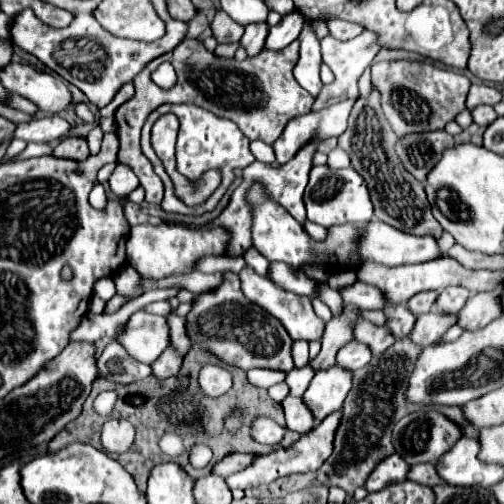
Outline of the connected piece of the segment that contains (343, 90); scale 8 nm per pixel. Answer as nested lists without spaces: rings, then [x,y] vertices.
[[[365,30],[361,36],[353,38],[353,40],[347,40],[347,42],[339,42],[331,36],[323,38],[321,40],[321,52],[323,52],[323,62],[333,70],[335,74],[335,82],[333,84],[327,84],[319,98],[313,102],[313,110],[323,110],[331,104],[337,104],[341,100],[347,100],[347,98],[355,98],[357,96],[357,80],[359,76],[363,74],[363,70],[371,64],[371,60],[377,56],[377,52],[381,50],[383,46],[377,42],[377,34],[375,32],[369,32]]]

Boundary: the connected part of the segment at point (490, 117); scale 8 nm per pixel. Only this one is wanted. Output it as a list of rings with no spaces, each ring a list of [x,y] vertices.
[[[477,106],[471,110],[471,114],[473,114],[473,122],[479,126],[489,126],[497,118],[497,112],[491,106]]]

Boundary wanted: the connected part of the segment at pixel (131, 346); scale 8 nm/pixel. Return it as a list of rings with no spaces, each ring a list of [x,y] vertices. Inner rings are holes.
[[[143,310],[135,312],[131,316],[131,322],[127,322],[127,330],[119,334],[119,342],[127,346],[127,352],[135,360],[143,364],[153,364],[155,358],[159,358],[169,346],[167,318]]]

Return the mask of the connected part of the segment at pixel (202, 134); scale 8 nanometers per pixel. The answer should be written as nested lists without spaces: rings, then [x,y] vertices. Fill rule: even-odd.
[[[161,104],[159,108],[155,108],[147,120],[145,120],[145,126],[143,126],[143,132],[141,132],[141,148],[143,148],[143,154],[151,160],[153,168],[155,168],[155,174],[163,180],[165,184],[165,196],[163,196],[163,202],[161,202],[161,208],[169,214],[189,214],[189,216],[201,216],[205,212],[211,212],[215,210],[215,206],[219,204],[219,200],[223,198],[223,194],[227,192],[227,188],[231,186],[231,182],[235,180],[235,168],[247,168],[251,162],[255,162],[251,150],[249,150],[249,138],[243,136],[243,132],[231,122],[231,120],[225,120],[225,118],[219,118],[203,108],[197,108],[193,104]],[[167,112],[173,112],[175,116],[179,116],[181,120],[181,128],[179,128],[179,138],[177,138],[177,166],[197,166],[197,170],[209,170],[209,168],[221,168],[223,172],[223,182],[221,186],[215,190],[215,194],[201,206],[197,208],[189,208],[185,206],[175,194],[173,194],[173,184],[169,180],[169,176],[165,174],[165,168],[161,164],[161,160],[157,158],[155,150],[151,148],[151,140],[149,140],[149,134],[151,134],[151,126],[155,124],[155,120]],[[197,156],[197,160],[193,162],[191,158]]]

